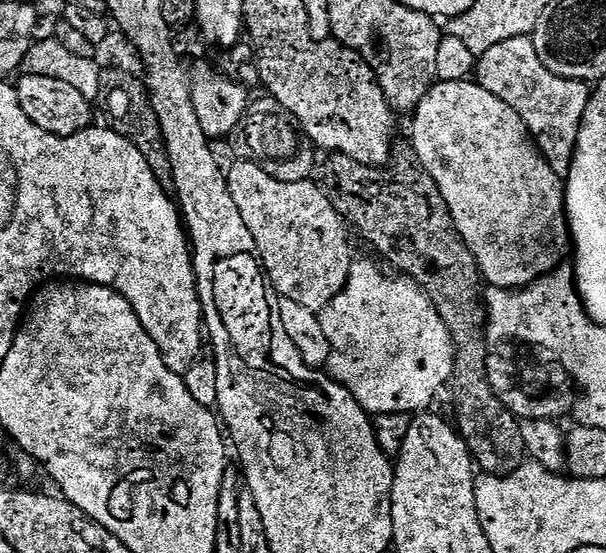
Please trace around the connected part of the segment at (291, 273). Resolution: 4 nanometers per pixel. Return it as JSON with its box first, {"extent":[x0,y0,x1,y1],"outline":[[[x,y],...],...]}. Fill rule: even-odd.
{"extent":[226,162,353,314],"outline":[[[235,162],[231,169],[226,169],[227,189],[233,198],[233,202],[237,206],[237,210],[241,214],[241,218],[245,218],[245,226],[249,230],[249,234],[253,234],[253,242],[255,243],[255,251],[259,257],[259,263],[263,265],[264,273],[271,285],[280,296],[289,298],[293,302],[297,302],[297,306],[305,306],[310,312],[319,314],[327,307],[333,297],[347,284],[347,275],[351,272],[353,263],[353,255],[351,256],[351,244],[347,241],[348,225],[342,216],[329,202],[326,192],[318,183],[311,180],[302,180],[301,182],[281,182],[277,178],[265,174],[265,170],[261,170],[261,166],[249,164],[246,162]]]}

